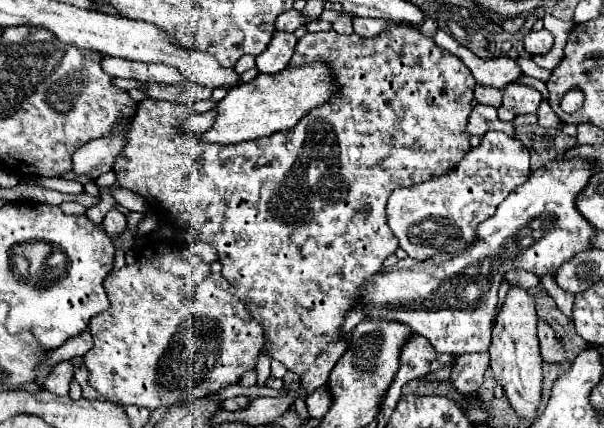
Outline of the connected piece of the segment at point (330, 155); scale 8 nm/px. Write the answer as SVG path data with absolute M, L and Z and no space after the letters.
M392 25L372 39L362 39L358 35L338 35L336 31L306 33L296 43L296 51L294 51L294 57L290 59L290 67L302 67L302 65L318 63L318 61L330 67L332 79L336 83L336 93L332 95L330 101L326 101L324 105L304 115L296 123L294 129L278 131L270 137L260 137L256 141L244 141L232 147L216 147L216 145L205 147L206 144L202 143L200 138L197 138L199 142L194 142L196 135L178 133L176 129L176 125L190 115L192 111L190 105L146 99L138 103L138 111L130 119L130 127L124 135L126 145L116 157L114 167L112 167L122 187L142 195L154 207L178 213L180 227L186 229L188 237L208 243L218 251L218 261L222 263L222 275L228 279L230 285L236 287L236 295L240 297L242 303L248 305L250 315L264 329L264 337L268 343L268 355L272 359L282 361L286 369L296 375L304 375L304 371L308 371L308 367L318 359L322 351L326 351L332 343L344 339L344 335L340 333L340 327L346 315L350 313L350 309L354 307L360 287L368 279L372 279L382 269L382 261L398 249L398 239L392 235L386 223L386 201L392 189L420 183L424 179L430 179L432 175L442 175L444 171L452 169L462 159L462 155L470 149L470 141L468 141L470 137L466 135L466 121L472 111L470 101L474 99L474 87L476 87L472 73L464 67L464 63L460 63L460 59L456 59L454 55L448 55L448 51L440 51L440 47L436 47L436 43L430 37L424 37L418 29L412 29L408 25Z

